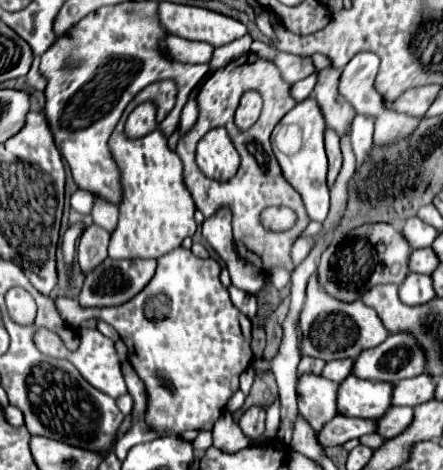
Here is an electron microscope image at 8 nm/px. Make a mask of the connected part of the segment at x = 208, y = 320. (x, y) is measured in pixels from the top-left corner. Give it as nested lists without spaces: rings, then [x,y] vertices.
[[[182,246],[160,256],[150,284],[140,292],[138,298],[118,308],[82,308],[76,300],[66,296],[54,298],[54,304],[60,318],[68,326],[80,326],[82,320],[90,318],[102,318],[116,328],[128,348],[128,360],[142,378],[150,396],[146,422],[150,428],[166,428],[168,436],[182,436],[192,442],[202,430],[212,430],[214,422],[222,416],[226,402],[238,390],[238,376],[254,360],[250,338],[242,332],[238,320],[240,312],[234,308],[228,290],[220,282],[220,264],[214,258],[198,258]]]

